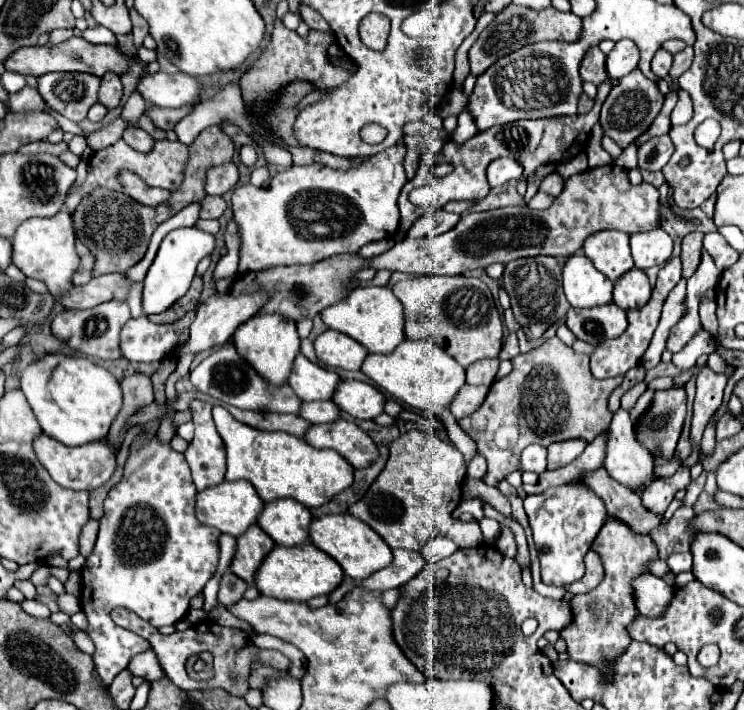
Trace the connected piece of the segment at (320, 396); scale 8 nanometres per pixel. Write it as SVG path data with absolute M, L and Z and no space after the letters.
M298 354L288 384L296 392L296 396L304 402L332 400L336 386L340 384L340 376L310 362L304 354Z

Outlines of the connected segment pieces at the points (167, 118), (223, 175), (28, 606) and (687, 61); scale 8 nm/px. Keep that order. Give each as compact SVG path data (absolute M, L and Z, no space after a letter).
M184 106L184 108L180 108L180 110L156 108L156 110L152 112L152 120L154 120L154 124L158 124L162 130L172 130L174 124L176 124L182 116L186 116L188 112L190 112L190 106Z
M222 164L222 166L214 166L208 170L208 182L206 182L206 194L216 194L222 196L228 190L232 190L238 182L238 170L236 166L230 164Z
M24 600L22 602L22 610L34 618L50 618L50 610L46 604L38 602L38 600Z
M686 46L682 52L678 52L674 56L674 62L672 62L672 68L670 68L668 76L678 80L678 76L684 74L692 66L692 62L694 62L694 50L692 50L692 46Z

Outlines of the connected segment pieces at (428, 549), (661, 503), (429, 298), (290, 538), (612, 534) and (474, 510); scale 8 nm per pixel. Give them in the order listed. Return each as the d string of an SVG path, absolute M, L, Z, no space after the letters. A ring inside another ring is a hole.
M436 536L436 538L432 538L432 540L422 548L422 554L424 554L424 558L428 560L428 564L440 562L442 558L452 556L454 552L456 552L456 550L454 550L454 544L452 544L452 540L448 540L446 536Z
M680 466L680 468L676 470L676 474L652 482L652 484L642 492L644 506L648 506L648 510L652 510L652 512L664 514L666 508L668 508L668 504L674 500L676 492L688 488L690 482L692 482L692 478L690 478L690 468L688 468L688 466Z
M420 276L402 280L392 286L404 304L408 340L432 338L442 350L456 358L464 368L470 364L496 358L502 346L502 322L488 286L480 278L470 276Z
M280 498L264 506L258 526L278 546L300 546L310 538L312 514L306 506L292 498Z
M608 516L592 544L592 550L596 550L602 558L606 572L604 580L596 590L572 598L572 622L560 630L560 636L566 640L572 660L590 664L604 676L606 682L612 682L616 658L622 656L632 642L628 626L640 616L632 592L632 582L642 574L650 574L648 564L658 560L658 548L650 534L638 534L622 520Z
M479 499L470 501L461 501L452 513L454 519L459 519L461 514L470 513L476 518L477 521L484 517L482 510L482 501Z

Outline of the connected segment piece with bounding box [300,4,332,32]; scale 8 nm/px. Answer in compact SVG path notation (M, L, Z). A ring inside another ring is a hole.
M300 4L300 16L304 18L304 22L312 28L312 30L324 30L324 32L332 32L329 24L312 6L308 4Z

